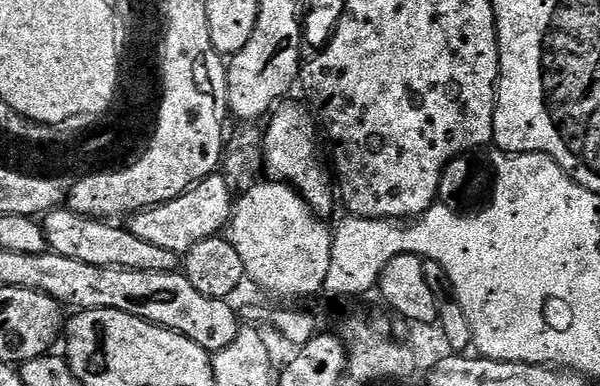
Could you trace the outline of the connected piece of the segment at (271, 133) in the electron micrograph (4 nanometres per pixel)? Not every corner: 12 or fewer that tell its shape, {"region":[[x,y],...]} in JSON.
{"region":[[304,101],[280,103],[264,127],[264,173],[314,214],[335,186]]}

